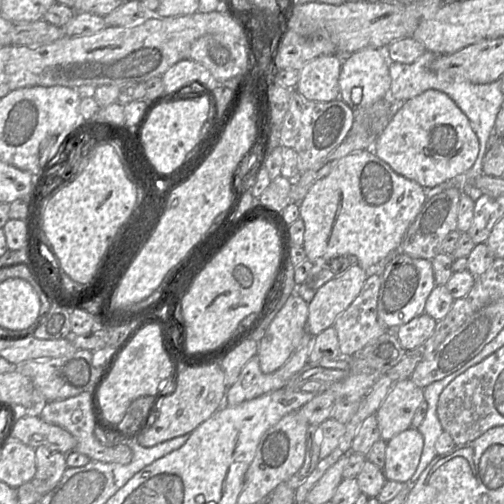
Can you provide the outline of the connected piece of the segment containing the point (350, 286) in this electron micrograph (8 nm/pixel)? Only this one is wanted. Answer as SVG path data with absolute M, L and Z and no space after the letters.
M354 265L321 286L308 304L306 331L317 336L332 327L336 318L359 295L367 278L366 269Z

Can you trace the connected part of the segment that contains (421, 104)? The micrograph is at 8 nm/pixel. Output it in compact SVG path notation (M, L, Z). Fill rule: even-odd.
M430 89L400 105L372 149L397 174L430 189L451 179L462 179L476 162L479 140L456 103L447 94Z

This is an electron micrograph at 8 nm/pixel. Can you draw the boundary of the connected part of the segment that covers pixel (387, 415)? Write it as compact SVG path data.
M410 378L398 382L375 413L381 439L389 441L412 427L413 416L423 401L423 389Z

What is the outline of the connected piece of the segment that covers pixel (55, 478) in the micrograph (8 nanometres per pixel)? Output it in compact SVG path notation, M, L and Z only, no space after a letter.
M44 446L35 448L36 473L31 482L41 495L51 491L61 480L68 468L66 455Z

